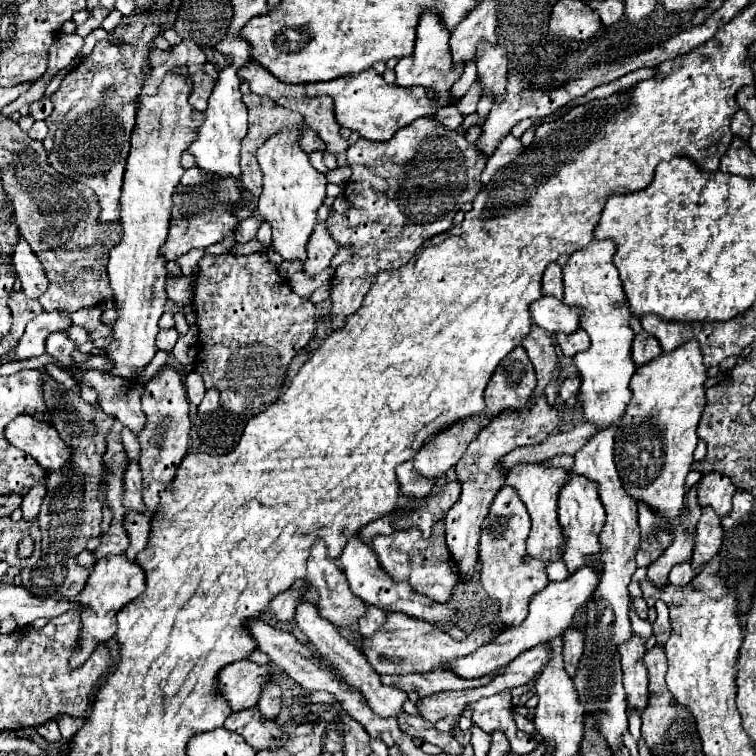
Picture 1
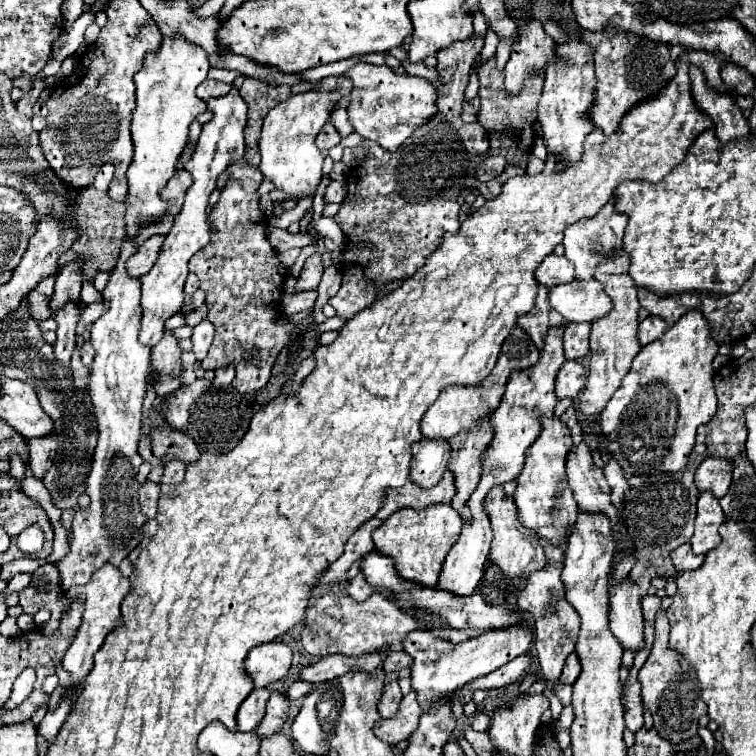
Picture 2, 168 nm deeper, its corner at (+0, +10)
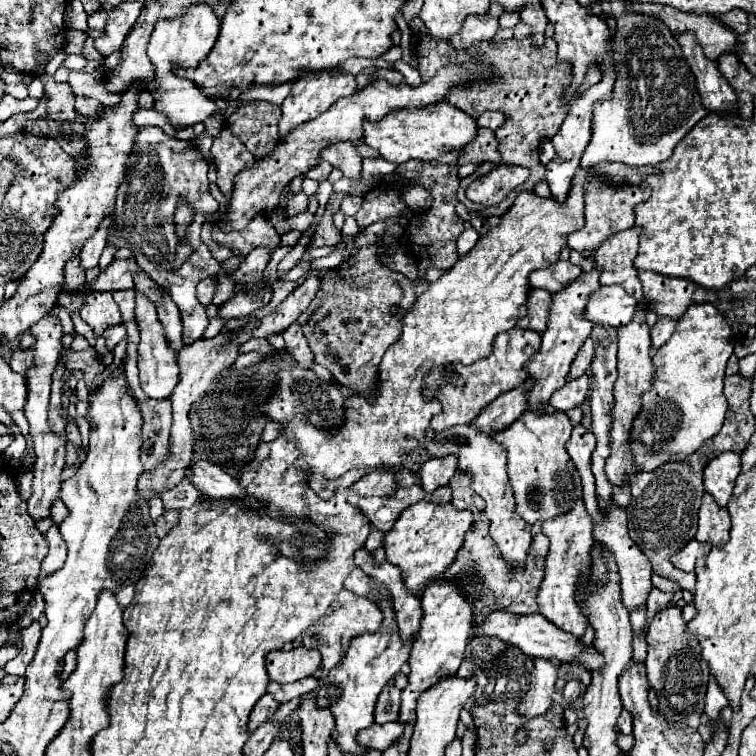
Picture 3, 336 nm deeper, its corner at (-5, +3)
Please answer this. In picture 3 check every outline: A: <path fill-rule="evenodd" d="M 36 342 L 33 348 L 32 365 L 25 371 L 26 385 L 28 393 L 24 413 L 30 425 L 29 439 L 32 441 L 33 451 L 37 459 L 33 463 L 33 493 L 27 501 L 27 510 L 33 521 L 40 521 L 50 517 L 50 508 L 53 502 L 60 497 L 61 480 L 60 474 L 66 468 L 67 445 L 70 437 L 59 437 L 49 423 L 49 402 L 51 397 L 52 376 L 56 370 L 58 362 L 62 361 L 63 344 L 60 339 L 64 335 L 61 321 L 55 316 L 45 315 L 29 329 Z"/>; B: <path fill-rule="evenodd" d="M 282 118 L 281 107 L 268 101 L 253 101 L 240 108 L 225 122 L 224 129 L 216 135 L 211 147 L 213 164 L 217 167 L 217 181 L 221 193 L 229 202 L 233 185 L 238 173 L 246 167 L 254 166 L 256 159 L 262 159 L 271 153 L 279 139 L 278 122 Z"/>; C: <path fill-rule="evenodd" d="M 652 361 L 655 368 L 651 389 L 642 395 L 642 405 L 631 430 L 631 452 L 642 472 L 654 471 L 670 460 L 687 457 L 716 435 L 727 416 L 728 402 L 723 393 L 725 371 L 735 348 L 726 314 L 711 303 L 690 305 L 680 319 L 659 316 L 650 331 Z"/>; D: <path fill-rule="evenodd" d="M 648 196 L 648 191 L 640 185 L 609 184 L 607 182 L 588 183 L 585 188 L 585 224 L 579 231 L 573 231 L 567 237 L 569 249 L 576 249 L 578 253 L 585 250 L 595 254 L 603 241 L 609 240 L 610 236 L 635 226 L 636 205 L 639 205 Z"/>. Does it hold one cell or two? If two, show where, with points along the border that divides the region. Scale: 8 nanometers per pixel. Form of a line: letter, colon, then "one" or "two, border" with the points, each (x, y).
A: one
B: two, border (226, 125), (241, 142), (256, 158)
C: two, border (677, 320), (674, 332), (668, 340), (652, 351)
D: one

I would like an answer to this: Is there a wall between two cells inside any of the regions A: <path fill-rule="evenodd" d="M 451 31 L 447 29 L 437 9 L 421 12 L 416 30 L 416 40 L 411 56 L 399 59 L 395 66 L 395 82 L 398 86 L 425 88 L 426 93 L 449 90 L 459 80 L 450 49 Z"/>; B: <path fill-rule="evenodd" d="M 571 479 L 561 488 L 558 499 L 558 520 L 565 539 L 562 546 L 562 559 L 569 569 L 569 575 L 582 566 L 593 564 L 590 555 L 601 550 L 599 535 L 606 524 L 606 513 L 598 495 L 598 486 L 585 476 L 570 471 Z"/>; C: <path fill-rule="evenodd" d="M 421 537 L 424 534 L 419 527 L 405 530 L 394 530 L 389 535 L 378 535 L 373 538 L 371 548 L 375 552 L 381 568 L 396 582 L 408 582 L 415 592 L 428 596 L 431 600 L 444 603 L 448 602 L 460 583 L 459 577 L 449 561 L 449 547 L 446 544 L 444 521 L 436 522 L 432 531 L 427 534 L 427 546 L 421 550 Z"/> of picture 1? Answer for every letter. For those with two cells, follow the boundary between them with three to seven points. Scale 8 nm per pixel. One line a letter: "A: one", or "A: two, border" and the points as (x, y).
A: one
B: one
C: one

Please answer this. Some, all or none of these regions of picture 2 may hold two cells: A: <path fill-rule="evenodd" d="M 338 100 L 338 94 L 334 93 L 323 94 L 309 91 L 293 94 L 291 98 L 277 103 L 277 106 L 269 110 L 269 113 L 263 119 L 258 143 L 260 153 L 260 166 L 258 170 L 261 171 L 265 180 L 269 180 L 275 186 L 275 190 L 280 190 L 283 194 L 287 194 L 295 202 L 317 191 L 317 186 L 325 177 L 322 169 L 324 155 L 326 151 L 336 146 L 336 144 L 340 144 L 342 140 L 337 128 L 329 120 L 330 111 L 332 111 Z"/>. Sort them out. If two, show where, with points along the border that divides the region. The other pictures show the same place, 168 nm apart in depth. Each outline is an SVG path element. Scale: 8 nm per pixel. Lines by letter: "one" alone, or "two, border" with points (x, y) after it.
A: two, border (329, 122), (327, 121), (320, 128), (314, 138), (317, 148), (325, 152)

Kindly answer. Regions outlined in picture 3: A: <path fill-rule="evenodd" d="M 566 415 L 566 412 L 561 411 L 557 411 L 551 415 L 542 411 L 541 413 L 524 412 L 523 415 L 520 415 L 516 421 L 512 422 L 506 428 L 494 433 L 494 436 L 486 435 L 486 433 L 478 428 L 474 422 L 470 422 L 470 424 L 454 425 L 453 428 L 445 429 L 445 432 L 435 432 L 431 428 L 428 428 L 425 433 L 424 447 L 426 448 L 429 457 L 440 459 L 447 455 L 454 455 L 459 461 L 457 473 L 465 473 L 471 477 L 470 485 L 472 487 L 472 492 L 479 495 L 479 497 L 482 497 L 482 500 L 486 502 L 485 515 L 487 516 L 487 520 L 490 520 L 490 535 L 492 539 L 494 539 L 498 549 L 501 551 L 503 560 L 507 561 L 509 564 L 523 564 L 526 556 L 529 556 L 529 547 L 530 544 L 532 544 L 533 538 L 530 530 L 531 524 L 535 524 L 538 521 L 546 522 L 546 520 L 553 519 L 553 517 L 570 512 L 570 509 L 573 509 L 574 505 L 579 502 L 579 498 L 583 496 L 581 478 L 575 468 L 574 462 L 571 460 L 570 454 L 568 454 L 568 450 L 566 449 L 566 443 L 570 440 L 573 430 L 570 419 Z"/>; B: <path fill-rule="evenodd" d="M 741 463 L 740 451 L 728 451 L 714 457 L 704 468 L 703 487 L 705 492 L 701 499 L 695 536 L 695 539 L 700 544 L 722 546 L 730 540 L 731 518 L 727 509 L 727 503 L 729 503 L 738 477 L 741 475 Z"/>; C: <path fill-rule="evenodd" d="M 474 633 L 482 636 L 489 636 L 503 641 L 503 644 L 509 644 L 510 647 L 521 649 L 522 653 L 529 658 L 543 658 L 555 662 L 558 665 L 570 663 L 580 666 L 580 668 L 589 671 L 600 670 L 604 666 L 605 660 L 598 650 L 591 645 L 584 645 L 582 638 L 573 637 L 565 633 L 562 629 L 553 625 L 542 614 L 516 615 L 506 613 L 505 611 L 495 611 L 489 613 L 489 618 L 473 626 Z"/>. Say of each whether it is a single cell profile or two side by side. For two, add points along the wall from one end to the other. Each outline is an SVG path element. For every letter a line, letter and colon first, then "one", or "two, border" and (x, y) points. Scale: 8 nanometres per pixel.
A: two, border (493, 436), (506, 451), (506, 471), (515, 500), (515, 511), (523, 520), (530, 524)
B: two, border (705, 492), (709, 492), (720, 506), (726, 507)
C: one

